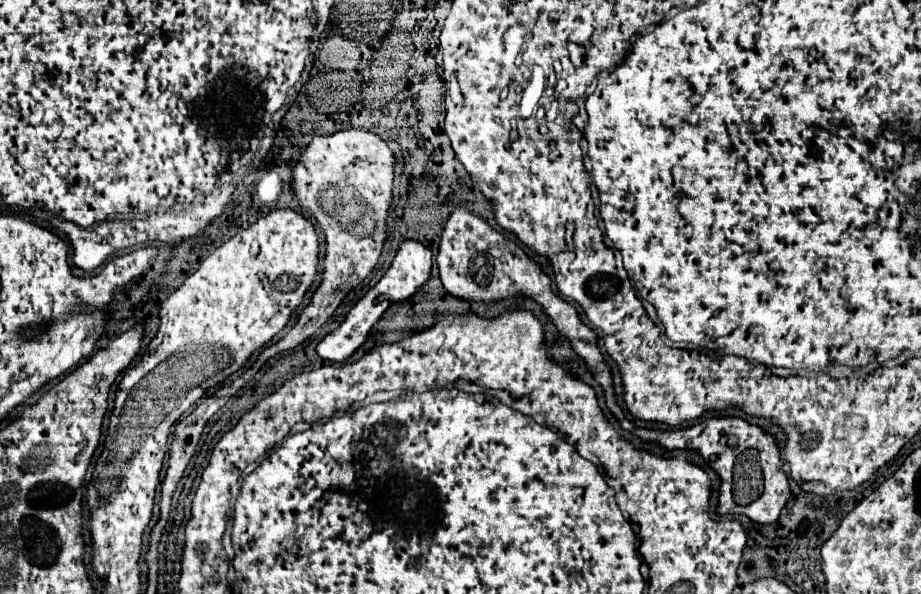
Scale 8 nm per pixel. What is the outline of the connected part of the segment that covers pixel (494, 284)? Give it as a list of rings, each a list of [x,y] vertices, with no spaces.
[[[467,205],[453,207],[441,233],[437,265],[439,265],[439,277],[443,281],[443,287],[447,289],[447,293],[455,297],[489,303],[515,295],[517,291],[533,297],[545,309],[551,321],[557,325],[559,333],[571,341],[571,345],[573,345],[573,337],[597,337],[579,319],[577,309],[553,293],[551,279],[543,271],[543,267],[537,261],[533,261],[519,245],[515,245],[515,241],[491,229],[483,217],[471,213]]]

